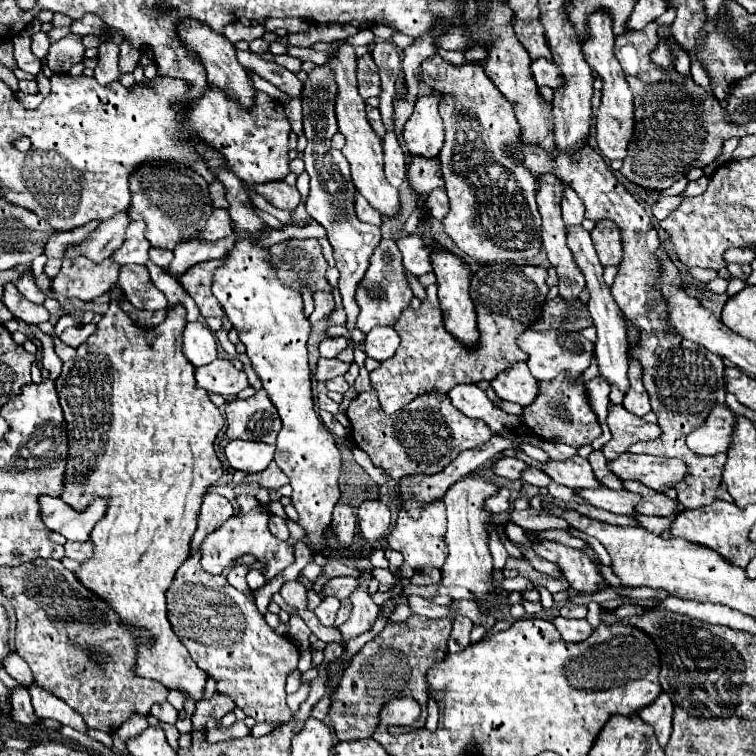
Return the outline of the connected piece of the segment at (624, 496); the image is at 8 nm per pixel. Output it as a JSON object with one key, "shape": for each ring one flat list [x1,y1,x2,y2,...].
{"shape":[[606,487,598,489,586,489,586,491,574,491,578,497,582,497,588,505,616,513,616,515,632,515,634,505,640,501,640,495,630,493,630,491,612,491]]}

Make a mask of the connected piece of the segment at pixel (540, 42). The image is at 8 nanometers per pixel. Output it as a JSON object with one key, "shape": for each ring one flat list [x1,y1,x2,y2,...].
{"shape":[[514,19,514,31,518,35,518,41,528,51,530,59,538,59,538,57,552,59,552,53,546,45,546,37,542,31,542,23,538,19,530,19,530,23,518,23,518,19]]}

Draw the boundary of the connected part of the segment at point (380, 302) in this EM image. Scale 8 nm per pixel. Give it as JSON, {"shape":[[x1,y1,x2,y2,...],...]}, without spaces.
{"shape":[[402,269,388,273,390,275,382,277,380,281,370,281,366,271,356,287,354,299,360,307,356,329,360,329,364,335,370,333,370,329,376,325,394,327,414,297]]}

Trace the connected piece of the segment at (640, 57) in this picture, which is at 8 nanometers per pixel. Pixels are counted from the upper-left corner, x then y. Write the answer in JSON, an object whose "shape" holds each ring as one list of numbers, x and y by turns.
{"shape":[[669,8,658,19,648,23,642,31,626,31,616,37,616,57,624,69,626,81,634,95,634,115,636,115,634,139,630,139,628,155,620,171,634,185,656,191,668,189,674,181,684,177,684,171,690,171,694,167,706,167,708,163,716,161,724,141,734,137,736,133,736,125,730,119,724,121,724,117,728,115,722,111,718,99,712,97,712,93,704,91,700,85,696,85,690,75,680,75,678,71,666,71,666,67,654,67,650,59,650,51,654,51,654,47,658,45,658,39,654,39,654,31,660,24,672,23,675,17,674,9]]}

